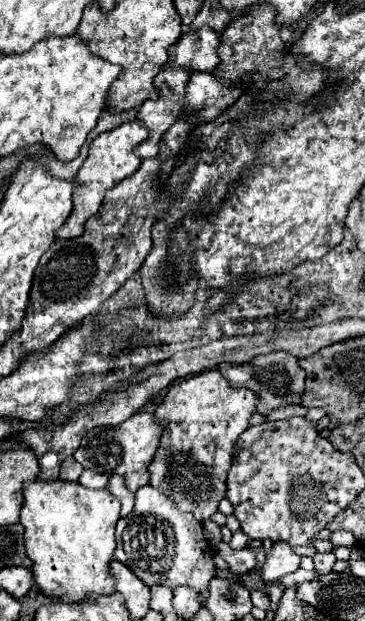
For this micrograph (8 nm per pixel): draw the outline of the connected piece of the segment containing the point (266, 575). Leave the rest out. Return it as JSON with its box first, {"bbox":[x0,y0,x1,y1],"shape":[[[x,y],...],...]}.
{"bbox":[258,541,300,583],"shape":[[[276,541],[274,547],[266,553],[266,561],[258,571],[264,583],[272,583],[288,573],[294,573],[298,567],[300,555],[292,553],[292,547],[286,541]]]}

